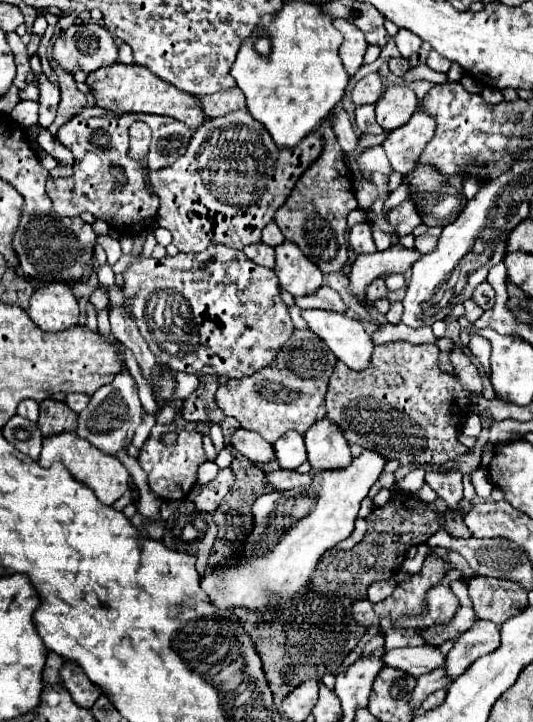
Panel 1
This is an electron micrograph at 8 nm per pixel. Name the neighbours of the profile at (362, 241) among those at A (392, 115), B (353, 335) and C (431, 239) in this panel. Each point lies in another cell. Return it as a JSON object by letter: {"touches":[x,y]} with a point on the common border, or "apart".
{"A":"apart","B":"apart","C":"apart"}

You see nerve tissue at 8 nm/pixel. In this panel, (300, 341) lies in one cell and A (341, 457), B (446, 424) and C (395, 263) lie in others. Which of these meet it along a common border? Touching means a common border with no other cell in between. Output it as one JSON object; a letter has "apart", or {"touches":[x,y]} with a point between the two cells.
{"A":{"touches":[312,425]},"B":{"touches":[328,381]},"C":"apart"}

